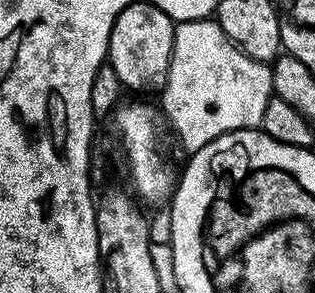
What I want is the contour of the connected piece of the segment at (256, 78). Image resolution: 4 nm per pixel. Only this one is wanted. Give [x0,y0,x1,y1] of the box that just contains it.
[160,20,273,151]

